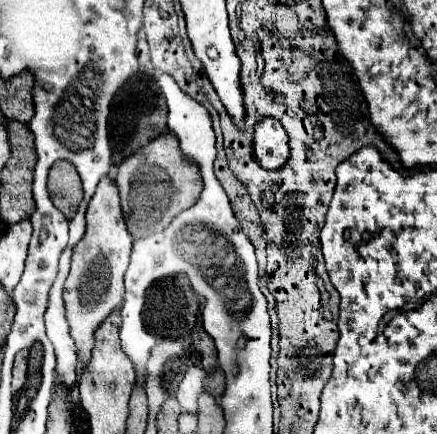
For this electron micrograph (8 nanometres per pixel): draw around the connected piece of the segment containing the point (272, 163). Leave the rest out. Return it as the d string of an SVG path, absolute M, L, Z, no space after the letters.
M263 118L255 124L253 132L253 148L257 162L267 170L281 168L289 158L287 134L279 120Z

